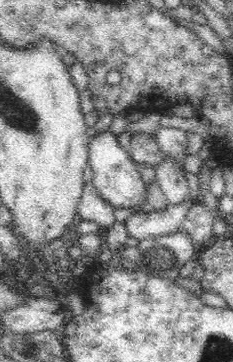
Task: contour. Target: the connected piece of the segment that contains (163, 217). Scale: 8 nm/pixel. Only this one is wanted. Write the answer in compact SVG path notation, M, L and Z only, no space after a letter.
M188 197L182 201L182 203L176 205L168 204L168 207L163 210L148 209L141 213L135 213L125 220L125 228L128 231L129 236L138 239L139 242L144 239L167 237L179 233L179 231L184 230L182 227L182 221L184 221L186 213L188 213L188 210L194 205L194 203L202 202L201 200L194 202L192 197Z

